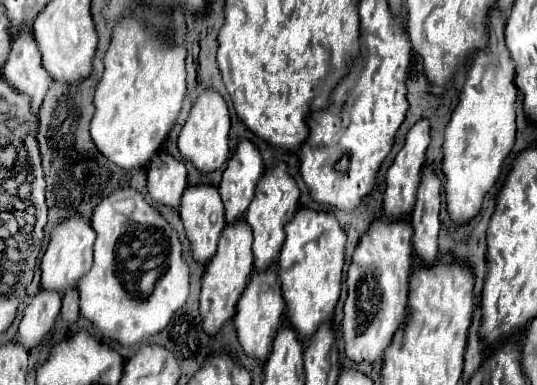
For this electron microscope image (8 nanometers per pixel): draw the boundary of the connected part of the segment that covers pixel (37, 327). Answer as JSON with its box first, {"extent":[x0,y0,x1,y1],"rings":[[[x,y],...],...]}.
{"extent":[17,290,61,350],"rings":[[[39,290],[39,294],[25,308],[25,316],[19,324],[17,342],[27,350],[41,344],[43,338],[51,332],[59,316],[59,310],[61,310],[61,294]]]}

